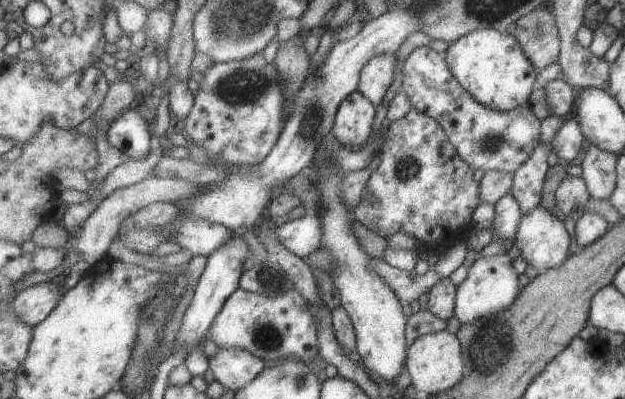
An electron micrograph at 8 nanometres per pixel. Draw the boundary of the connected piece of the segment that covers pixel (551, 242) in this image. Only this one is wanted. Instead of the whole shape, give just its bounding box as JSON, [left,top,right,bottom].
[514,204,570,272]

